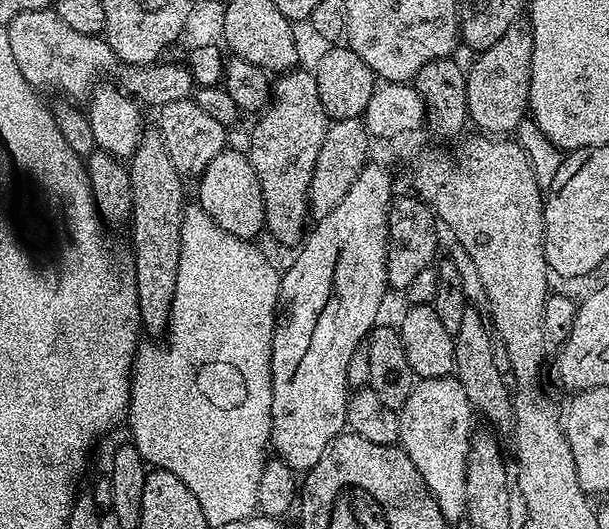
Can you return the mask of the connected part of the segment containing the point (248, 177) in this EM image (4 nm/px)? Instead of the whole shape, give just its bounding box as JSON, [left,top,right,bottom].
[197,149,265,239]

